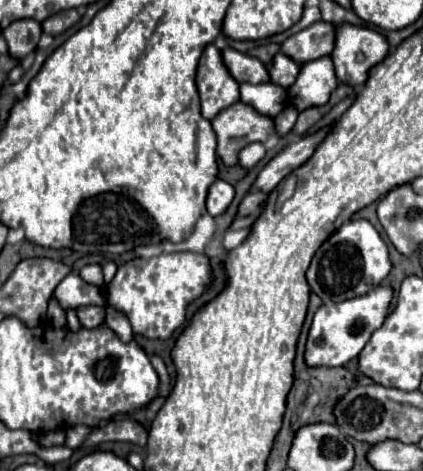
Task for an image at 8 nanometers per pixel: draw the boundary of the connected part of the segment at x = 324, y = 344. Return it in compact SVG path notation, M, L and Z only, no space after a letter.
M379 285L371 289L367 295L353 297L341 303L321 305L313 317L313 325L307 339L307 351L305 351L305 363L311 367L325 365L325 367L339 367L347 361L355 359L363 347L369 343L371 335L381 329L383 321L389 315L389 307L393 301L393 287L391 285Z

